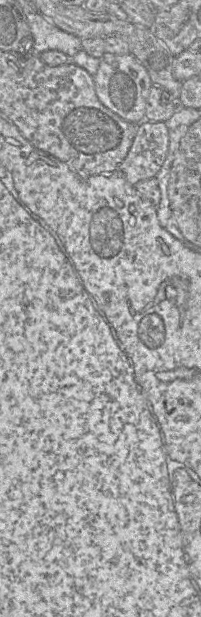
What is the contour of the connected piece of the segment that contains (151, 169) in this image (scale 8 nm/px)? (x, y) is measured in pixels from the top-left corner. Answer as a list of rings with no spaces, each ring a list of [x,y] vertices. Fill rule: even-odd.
[[[144,119],[137,125],[133,143],[118,171],[132,185],[155,178],[169,147],[169,132],[164,121]]]

